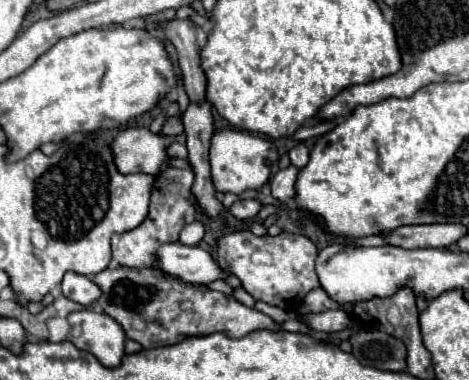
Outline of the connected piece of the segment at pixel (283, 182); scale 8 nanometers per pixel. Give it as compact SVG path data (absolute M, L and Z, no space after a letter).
M294 166L280 170L272 180L270 180L270 188L272 188L272 196L280 202L292 200L296 196L296 176L298 170Z

